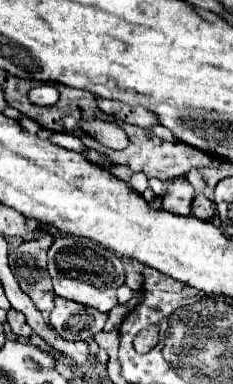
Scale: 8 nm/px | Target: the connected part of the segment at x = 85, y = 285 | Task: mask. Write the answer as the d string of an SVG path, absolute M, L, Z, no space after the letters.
M59 237L49 249L49 275L55 287L55 295L91 305L99 311L111 311L117 305L115 291L125 283L123 261L109 249L85 241L85 237Z

